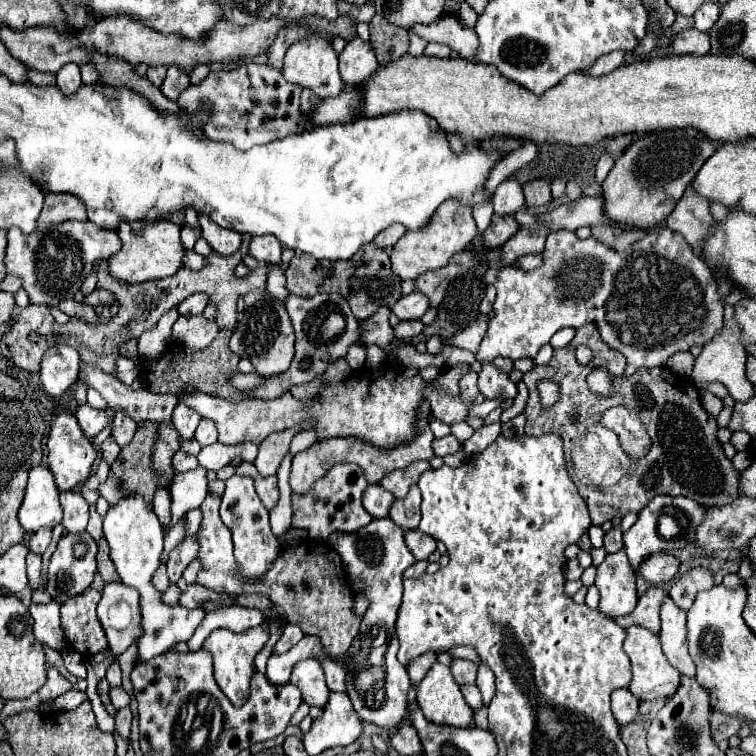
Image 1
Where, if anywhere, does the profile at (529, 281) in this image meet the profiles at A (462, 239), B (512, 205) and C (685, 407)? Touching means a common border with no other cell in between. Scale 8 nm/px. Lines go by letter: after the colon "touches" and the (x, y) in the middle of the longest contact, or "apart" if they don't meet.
A: apart
B: apart
C: touches (618, 351)

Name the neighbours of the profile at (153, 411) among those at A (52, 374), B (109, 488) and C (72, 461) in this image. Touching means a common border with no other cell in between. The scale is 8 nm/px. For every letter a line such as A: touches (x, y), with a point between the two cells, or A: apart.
A: touches (80, 370)
B: touches (148, 421)
C: apart

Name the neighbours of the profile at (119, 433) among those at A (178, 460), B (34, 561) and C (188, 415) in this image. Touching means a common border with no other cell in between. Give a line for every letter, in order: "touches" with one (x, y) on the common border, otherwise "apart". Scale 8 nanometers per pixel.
A: apart
B: apart
C: apart

